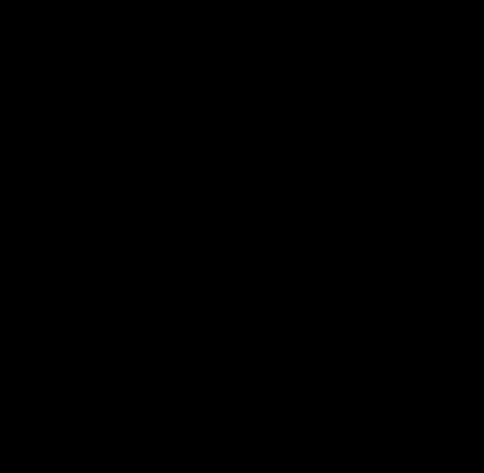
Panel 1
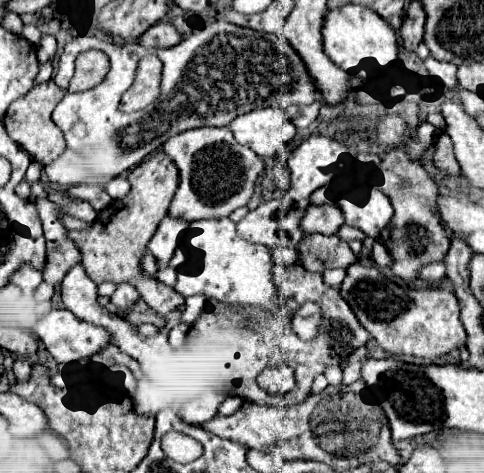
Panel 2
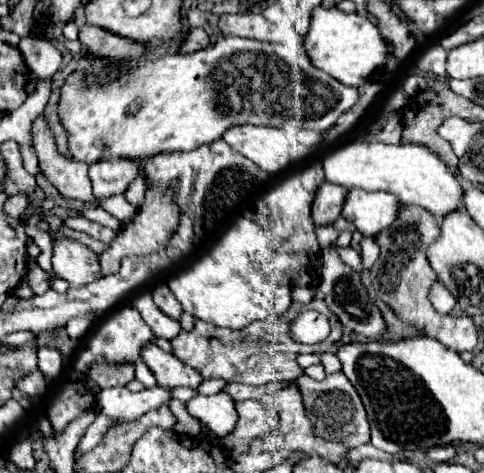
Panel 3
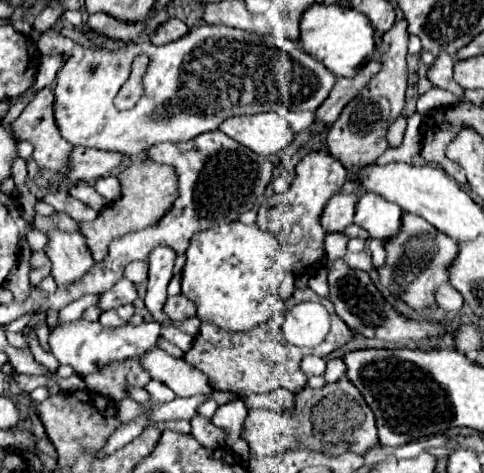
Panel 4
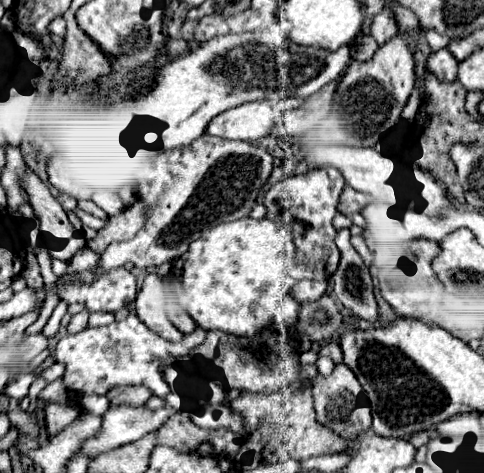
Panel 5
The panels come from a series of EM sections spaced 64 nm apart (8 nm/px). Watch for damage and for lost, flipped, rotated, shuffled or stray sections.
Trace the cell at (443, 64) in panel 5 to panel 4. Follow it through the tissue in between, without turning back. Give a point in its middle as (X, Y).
(442, 74)

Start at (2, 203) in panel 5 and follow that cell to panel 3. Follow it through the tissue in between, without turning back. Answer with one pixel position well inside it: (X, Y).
(14, 208)

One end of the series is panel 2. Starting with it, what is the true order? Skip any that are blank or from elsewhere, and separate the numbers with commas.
2, 4, 3, 5

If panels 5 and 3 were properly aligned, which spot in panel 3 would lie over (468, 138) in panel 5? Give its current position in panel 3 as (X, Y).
(460, 118)

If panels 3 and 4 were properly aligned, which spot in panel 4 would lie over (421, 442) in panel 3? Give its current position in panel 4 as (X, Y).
(428, 430)

